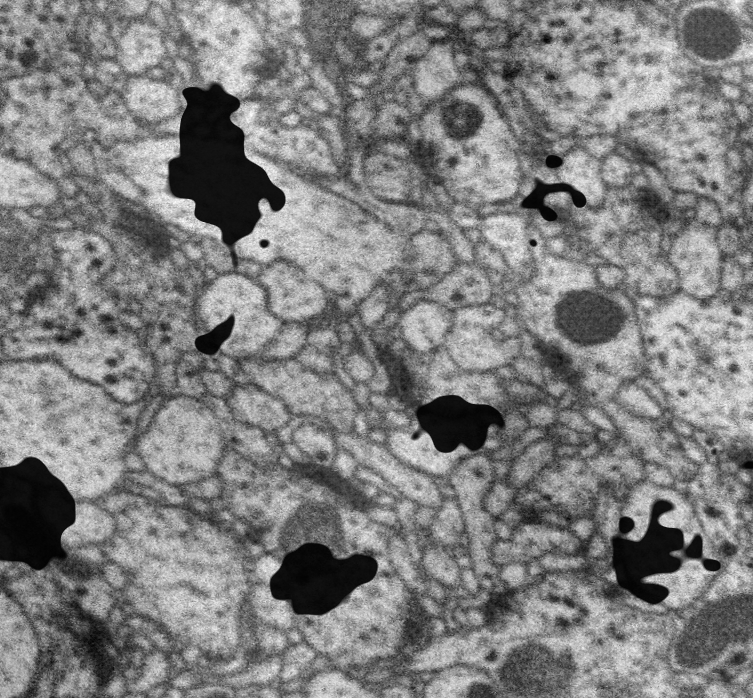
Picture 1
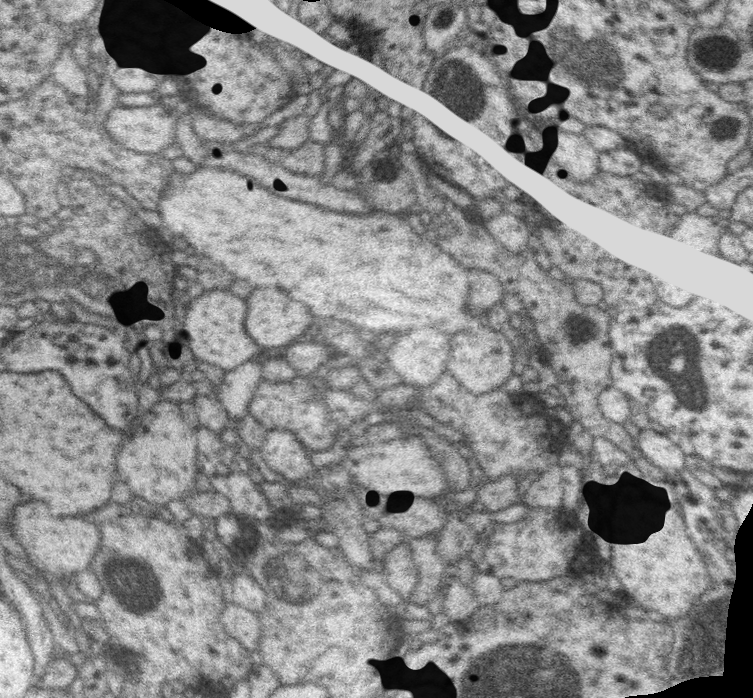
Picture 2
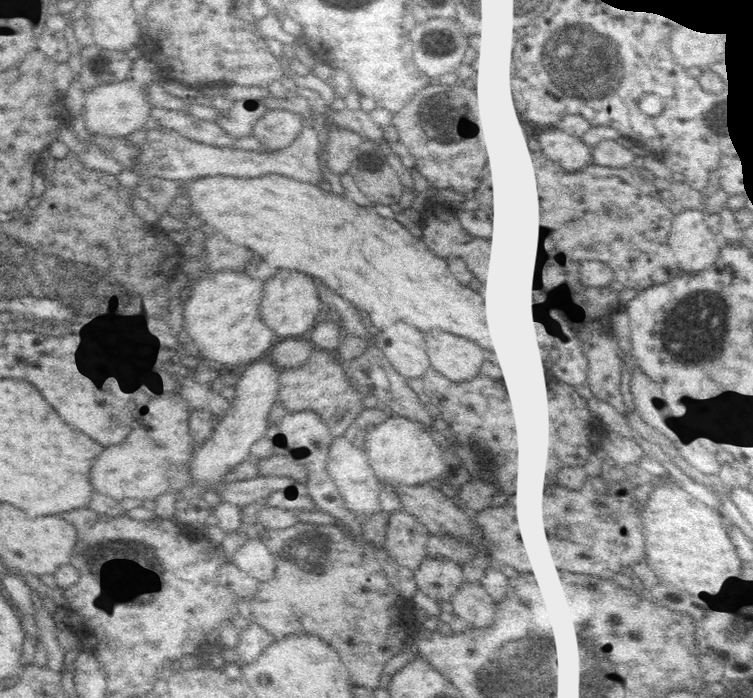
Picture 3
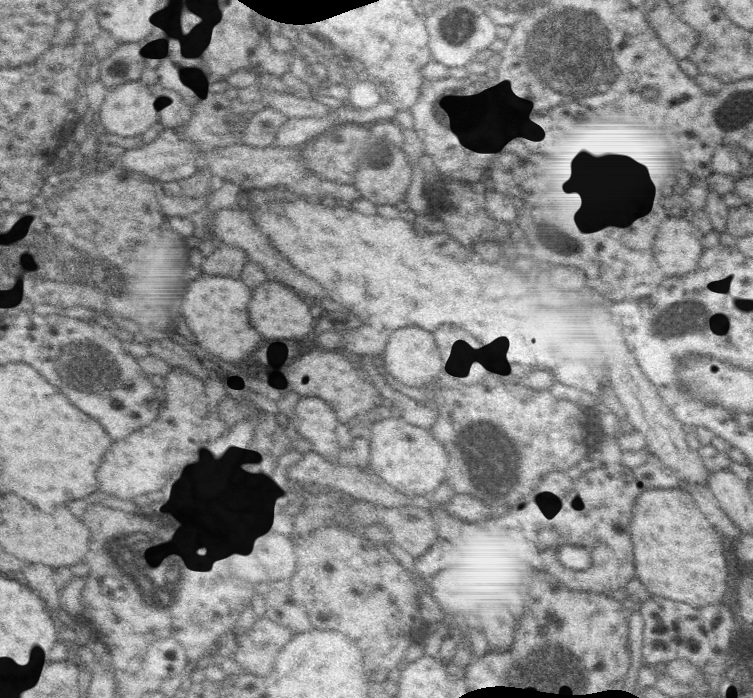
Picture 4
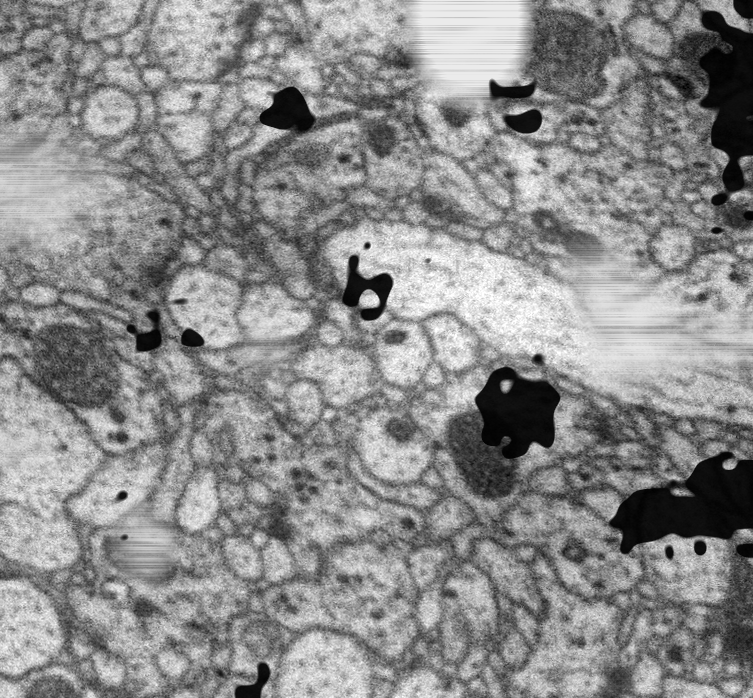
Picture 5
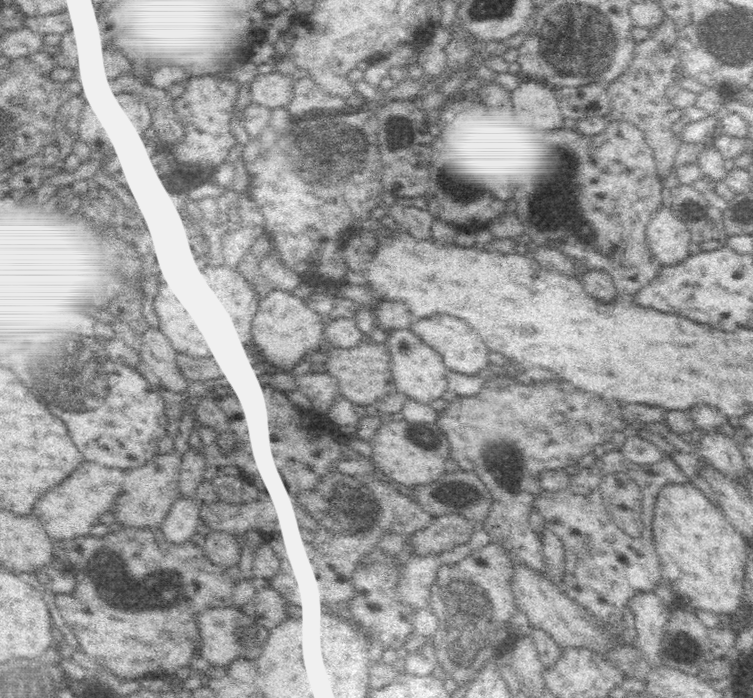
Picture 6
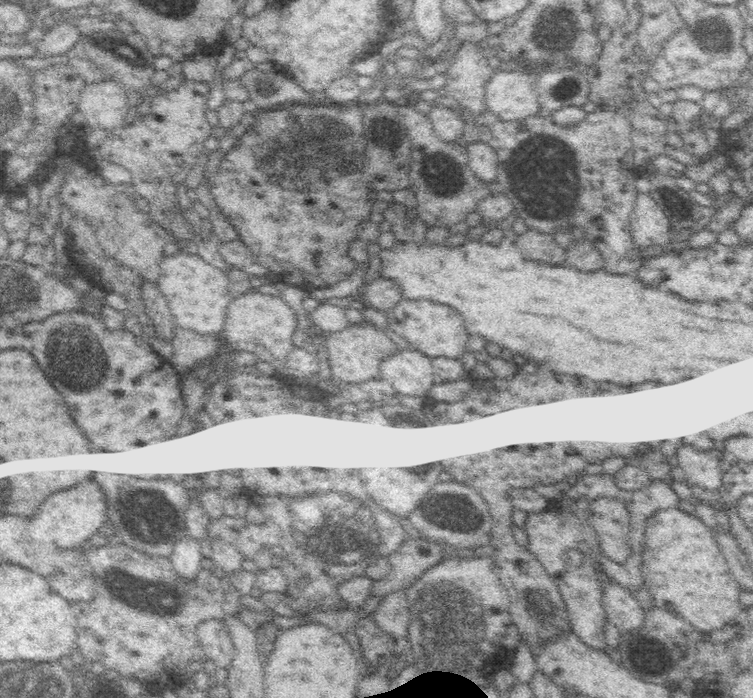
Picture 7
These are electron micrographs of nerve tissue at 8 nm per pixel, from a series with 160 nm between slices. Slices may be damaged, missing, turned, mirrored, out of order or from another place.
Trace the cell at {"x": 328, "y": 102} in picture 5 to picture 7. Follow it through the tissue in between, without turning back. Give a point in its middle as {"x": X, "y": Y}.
{"x": 270, "y": 90}

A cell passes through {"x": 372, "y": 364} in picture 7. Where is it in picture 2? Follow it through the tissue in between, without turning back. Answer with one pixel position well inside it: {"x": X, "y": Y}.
{"x": 295, "y": 405}

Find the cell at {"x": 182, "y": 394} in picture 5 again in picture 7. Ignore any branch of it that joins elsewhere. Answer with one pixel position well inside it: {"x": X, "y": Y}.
{"x": 155, "y": 305}

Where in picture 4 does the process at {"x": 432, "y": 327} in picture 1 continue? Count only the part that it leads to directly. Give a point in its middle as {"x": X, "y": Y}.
{"x": 412, "y": 359}

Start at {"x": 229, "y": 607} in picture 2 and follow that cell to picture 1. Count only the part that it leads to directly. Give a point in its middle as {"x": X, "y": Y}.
{"x": 270, "y": 603}

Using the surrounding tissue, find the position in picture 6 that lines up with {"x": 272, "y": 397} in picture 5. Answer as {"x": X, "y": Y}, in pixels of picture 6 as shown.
{"x": 289, "y": 398}

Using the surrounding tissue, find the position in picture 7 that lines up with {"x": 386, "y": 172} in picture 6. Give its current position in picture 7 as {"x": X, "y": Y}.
{"x": 369, "y": 169}

